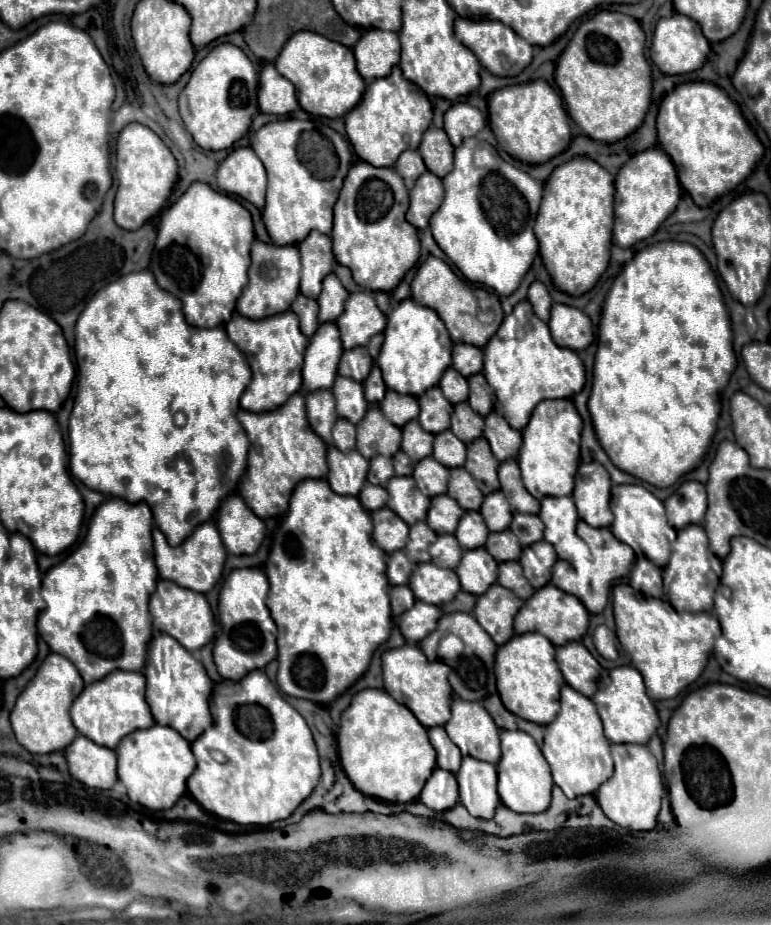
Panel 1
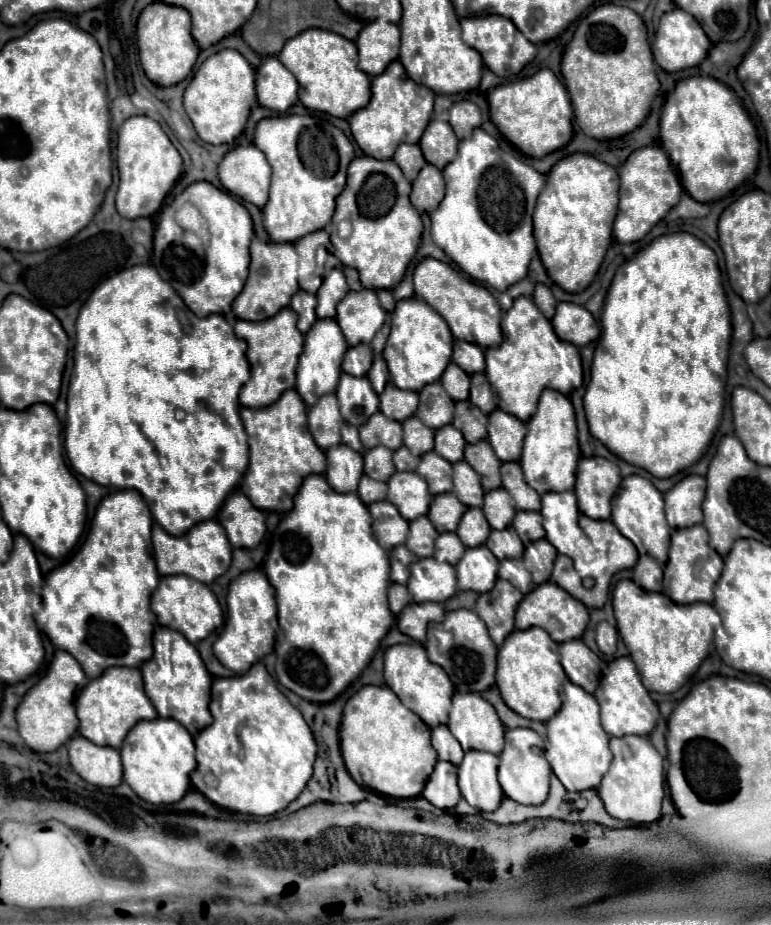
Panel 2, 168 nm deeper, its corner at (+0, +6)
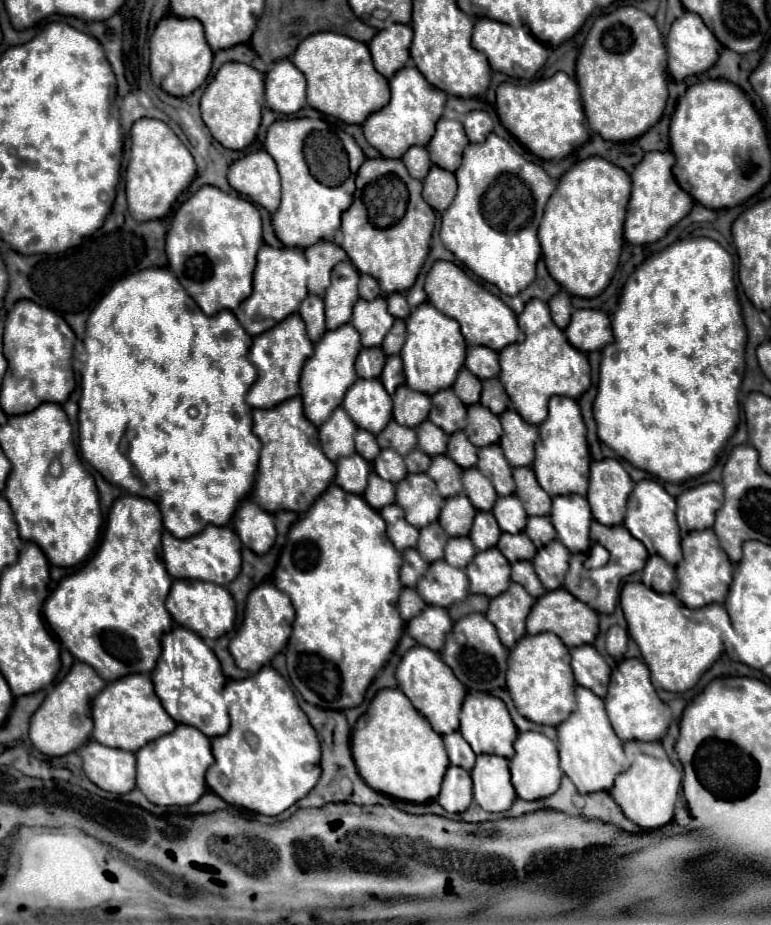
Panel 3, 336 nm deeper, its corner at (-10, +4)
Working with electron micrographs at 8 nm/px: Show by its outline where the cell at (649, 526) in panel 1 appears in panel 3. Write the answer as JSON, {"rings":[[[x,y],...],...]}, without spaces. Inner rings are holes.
{"rings":[[[641,480],[635,484],[633,492],[627,498],[625,528],[645,545],[650,555],[659,554],[671,566],[675,566],[683,558],[679,526],[675,520],[675,498],[671,494],[667,494],[667,490],[659,482]]]}

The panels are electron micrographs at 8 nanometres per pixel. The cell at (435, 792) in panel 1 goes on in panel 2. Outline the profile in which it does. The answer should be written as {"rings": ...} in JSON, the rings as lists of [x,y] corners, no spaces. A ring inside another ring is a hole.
{"rings":[[[439,760],[435,772],[431,774],[423,798],[427,798],[433,806],[441,810],[451,810],[461,800],[461,792],[457,786],[457,766]]]}

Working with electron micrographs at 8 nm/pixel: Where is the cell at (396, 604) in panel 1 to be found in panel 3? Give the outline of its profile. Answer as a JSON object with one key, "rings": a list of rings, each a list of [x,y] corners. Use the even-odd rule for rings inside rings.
{"rings":[[[403,588],[397,606],[399,606],[401,618],[403,618],[403,620],[409,620],[409,618],[417,616],[427,604],[419,598],[419,594],[417,594],[413,588]]]}

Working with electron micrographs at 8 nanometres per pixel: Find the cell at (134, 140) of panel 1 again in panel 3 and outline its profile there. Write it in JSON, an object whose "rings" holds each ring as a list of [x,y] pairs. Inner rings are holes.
{"rings":[[[141,118],[131,128],[131,160],[125,172],[129,212],[135,220],[147,222],[168,216],[173,204],[195,178],[195,160],[177,134],[161,120]]]}

